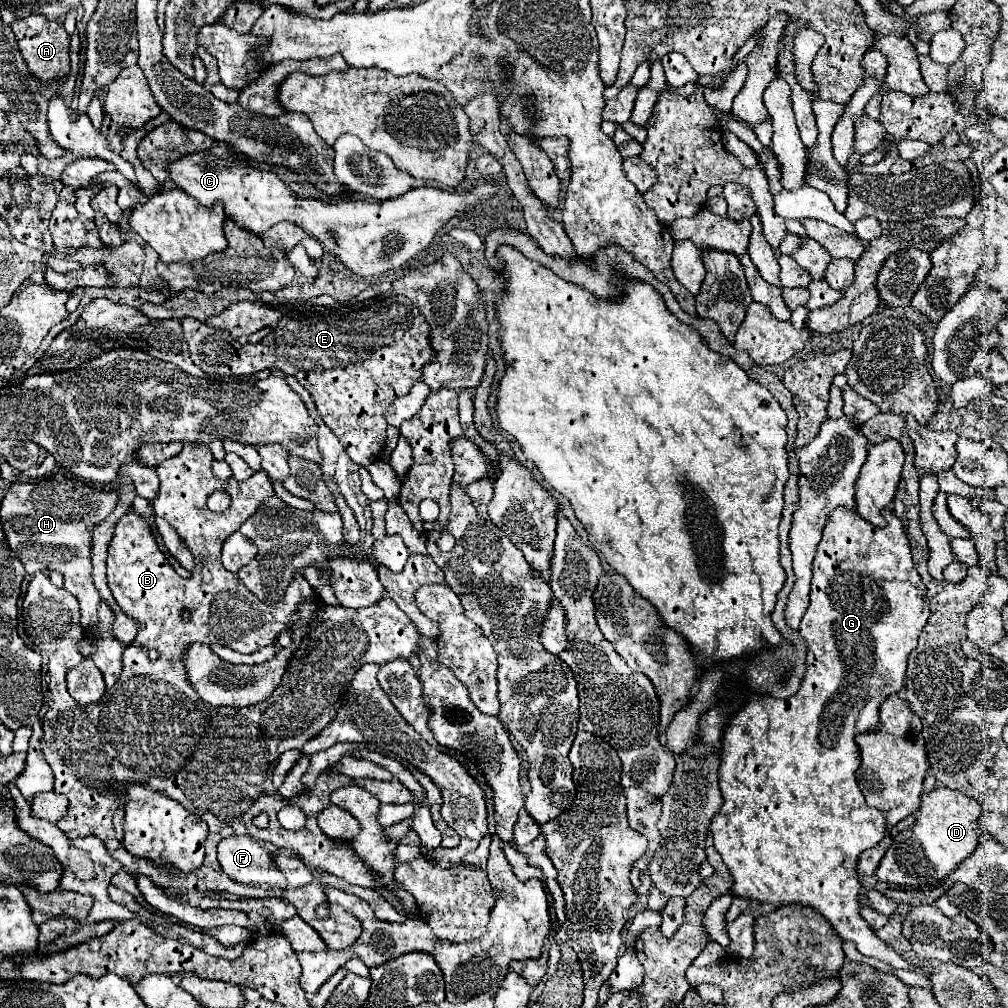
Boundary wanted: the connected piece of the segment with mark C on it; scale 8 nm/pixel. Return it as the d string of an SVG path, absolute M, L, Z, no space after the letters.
M218 144L208 152L184 156L182 160L170 164L168 172L172 182L190 196L194 196L200 204L214 206L214 202L222 202L226 216L234 220L240 228L256 236L262 236L278 222L298 224L304 232L314 236L330 254L338 256L344 266L354 274L396 270L400 264L406 264L410 258L422 252L436 236L436 230L442 228L450 218L464 212L474 202L494 196L498 190L496 184L478 180L474 182L474 190L466 194L444 192L426 186L406 192L396 200L384 200L378 204L352 200L326 204L322 200L306 200L296 196L296 192L292 192L290 186L282 184L274 172L254 170L246 164L244 158L238 158L234 152L230 152L230 146L226 144Z

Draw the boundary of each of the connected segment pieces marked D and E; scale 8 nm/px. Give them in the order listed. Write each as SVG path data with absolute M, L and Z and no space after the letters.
M944 786L924 792L920 800L922 802L916 822L894 838L894 844L888 848L876 870L876 878L880 882L888 882L900 888L932 890L980 844L978 818L982 808L976 800L962 794L960 790L948 790Z
M394 292L380 294L376 298L356 302L356 304L334 304L316 306L314 312L290 318L284 316L274 330L258 344L232 344L233 338L227 331L216 330L204 322L184 318L182 320L184 338L188 344L192 362L212 376L250 376L260 370L280 370L286 376L294 376L312 396L320 418L342 442L346 454L352 462L366 466L378 460L384 440L386 440L386 408L398 398L410 392L412 384L420 380L424 364L434 360L434 350L430 344L430 326L420 314L418 306Z

